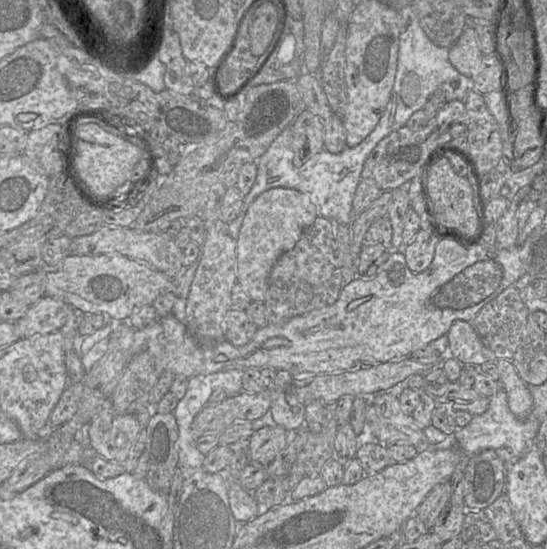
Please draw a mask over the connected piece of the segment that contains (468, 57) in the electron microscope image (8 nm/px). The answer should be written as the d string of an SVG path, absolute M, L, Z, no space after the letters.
M465 27L458 40L449 48L451 64L467 77L476 76L482 60L477 32L472 27Z

